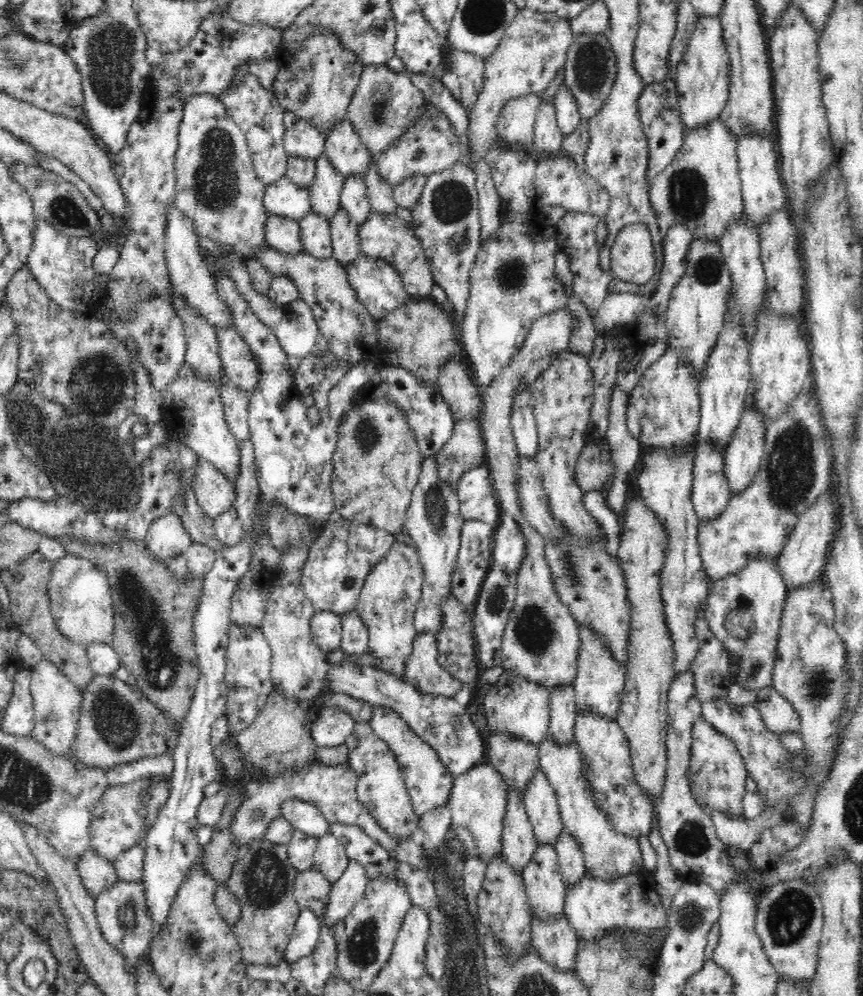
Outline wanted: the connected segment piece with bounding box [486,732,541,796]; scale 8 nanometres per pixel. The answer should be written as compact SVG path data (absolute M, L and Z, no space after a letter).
M508 735L489 736L489 763L523 796L527 782L541 768L537 746Z

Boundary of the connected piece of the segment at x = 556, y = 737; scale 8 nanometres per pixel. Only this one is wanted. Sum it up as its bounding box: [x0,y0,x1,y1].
[548,686,577,745]

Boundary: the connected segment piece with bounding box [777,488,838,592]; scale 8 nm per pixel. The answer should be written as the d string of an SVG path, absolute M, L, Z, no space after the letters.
M828 488L822 493L811 507L806 509L794 525L794 532L784 545L784 552L778 556L780 575L783 577L788 592L796 592L798 588L812 586L816 580L823 576L827 557L832 542L835 540L834 534L838 527L838 504L832 488Z

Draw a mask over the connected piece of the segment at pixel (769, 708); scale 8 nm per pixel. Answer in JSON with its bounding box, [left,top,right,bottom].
[754,687,800,738]

